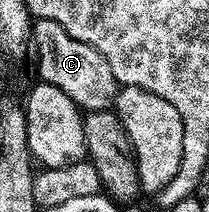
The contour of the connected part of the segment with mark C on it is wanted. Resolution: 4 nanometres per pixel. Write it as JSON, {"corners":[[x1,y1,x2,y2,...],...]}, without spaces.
{"corners":[[37,20,35,24,35,56,40,79,51,86,59,86,67,98,75,101,78,108,89,112,103,112,114,107,119,85,107,58,95,54,87,42,79,42,59,26,59,22]]}

